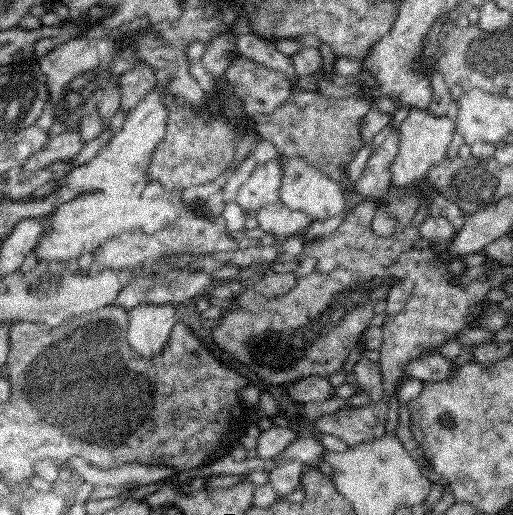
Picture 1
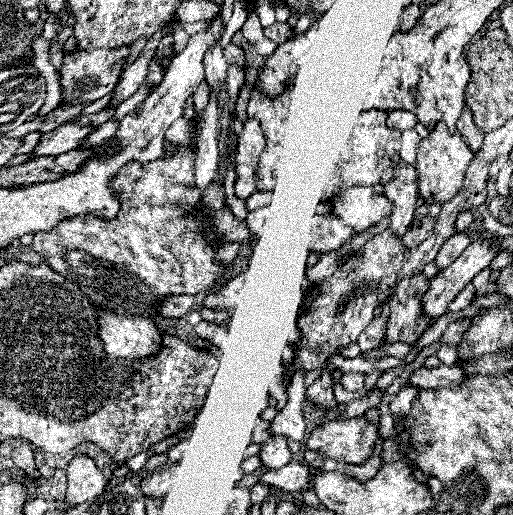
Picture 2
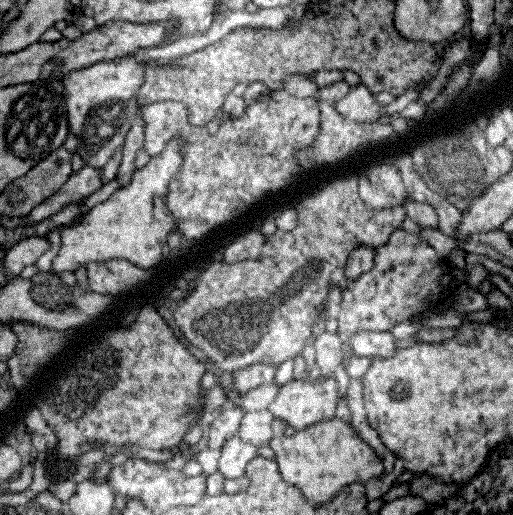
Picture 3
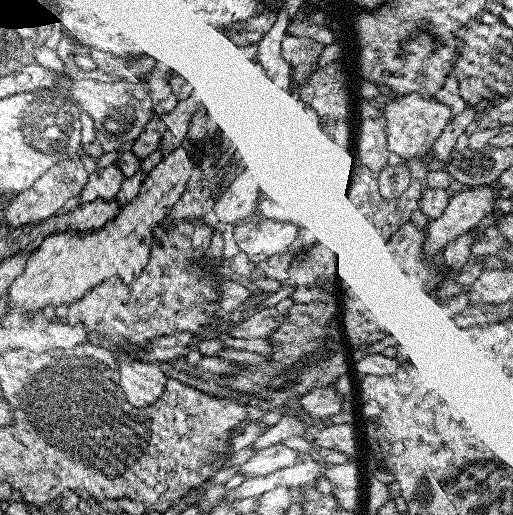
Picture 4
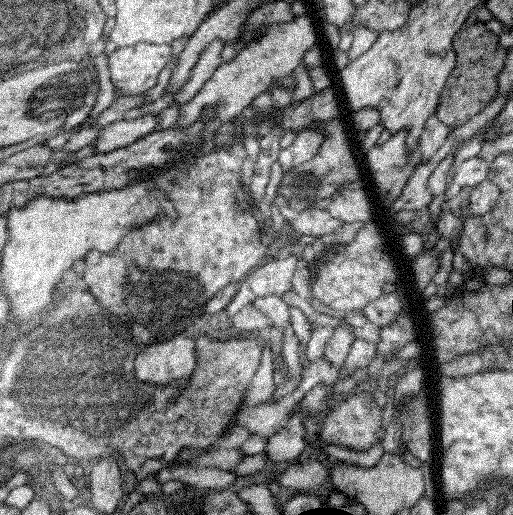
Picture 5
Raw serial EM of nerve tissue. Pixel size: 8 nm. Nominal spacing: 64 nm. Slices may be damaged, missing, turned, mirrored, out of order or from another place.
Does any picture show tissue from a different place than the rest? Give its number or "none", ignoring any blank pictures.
none

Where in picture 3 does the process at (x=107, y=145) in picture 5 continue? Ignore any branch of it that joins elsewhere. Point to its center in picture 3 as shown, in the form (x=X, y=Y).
(x=78, y=187)

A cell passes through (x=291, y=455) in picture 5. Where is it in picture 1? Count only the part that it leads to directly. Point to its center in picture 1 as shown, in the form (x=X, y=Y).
(x=273, y=441)

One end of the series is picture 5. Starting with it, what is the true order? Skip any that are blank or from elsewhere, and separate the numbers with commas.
5, 2, 4, 1, 3

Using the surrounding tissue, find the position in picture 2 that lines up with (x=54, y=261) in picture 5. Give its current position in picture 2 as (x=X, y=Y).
(x=4, y=236)

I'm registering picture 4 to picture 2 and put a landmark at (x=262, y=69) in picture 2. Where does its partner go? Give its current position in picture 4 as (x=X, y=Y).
(x=331, y=58)

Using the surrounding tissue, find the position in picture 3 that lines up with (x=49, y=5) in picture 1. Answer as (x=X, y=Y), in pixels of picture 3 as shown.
(x=75, y=18)

